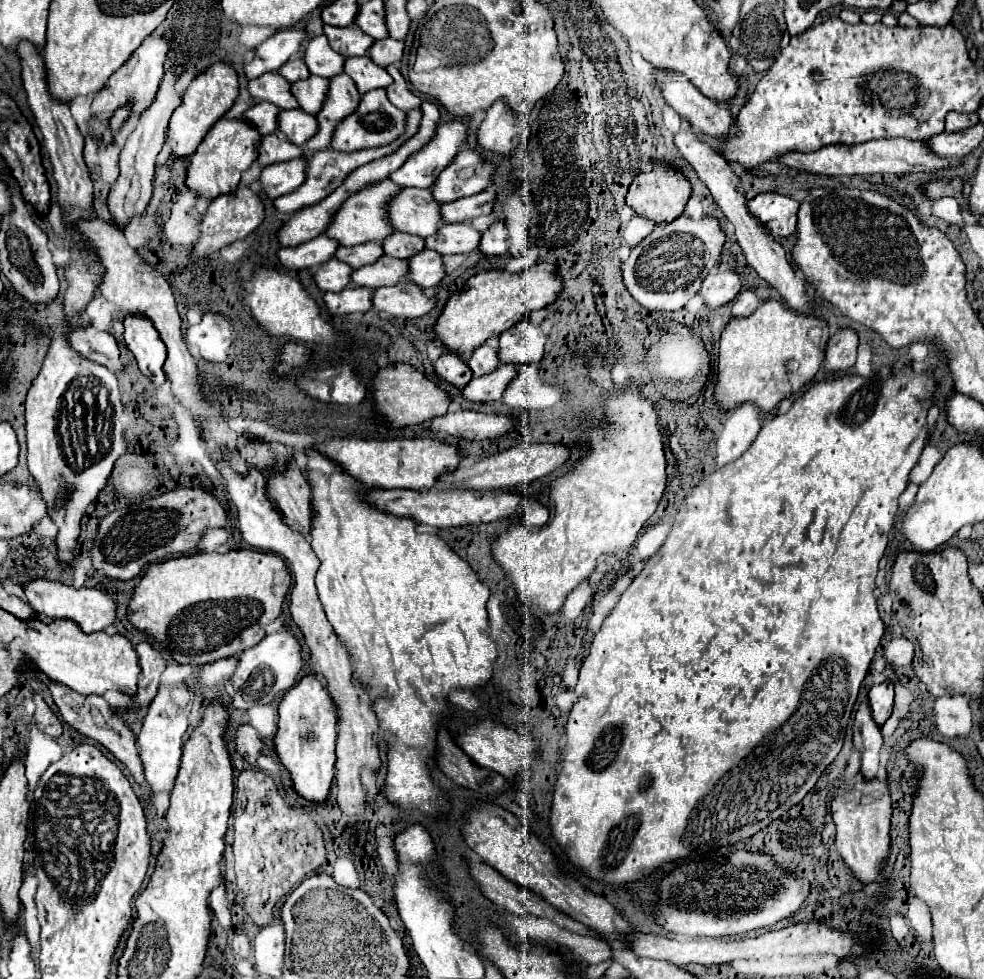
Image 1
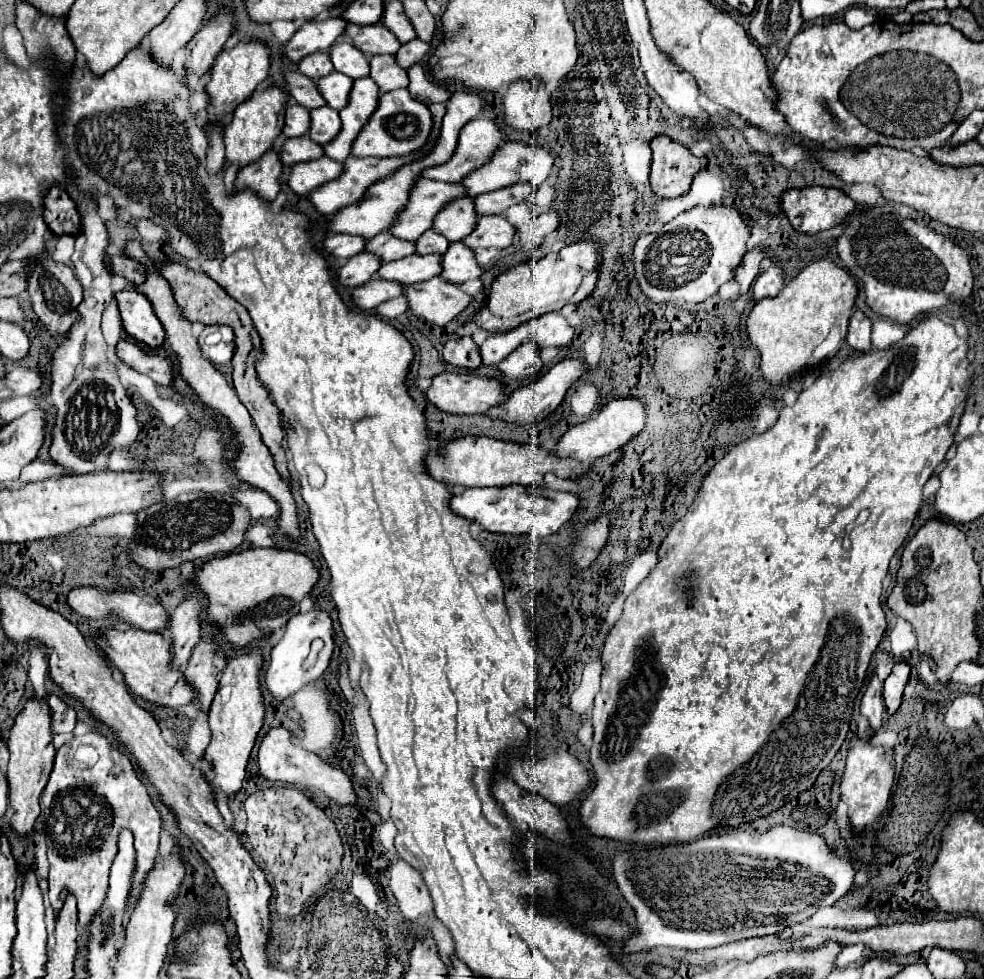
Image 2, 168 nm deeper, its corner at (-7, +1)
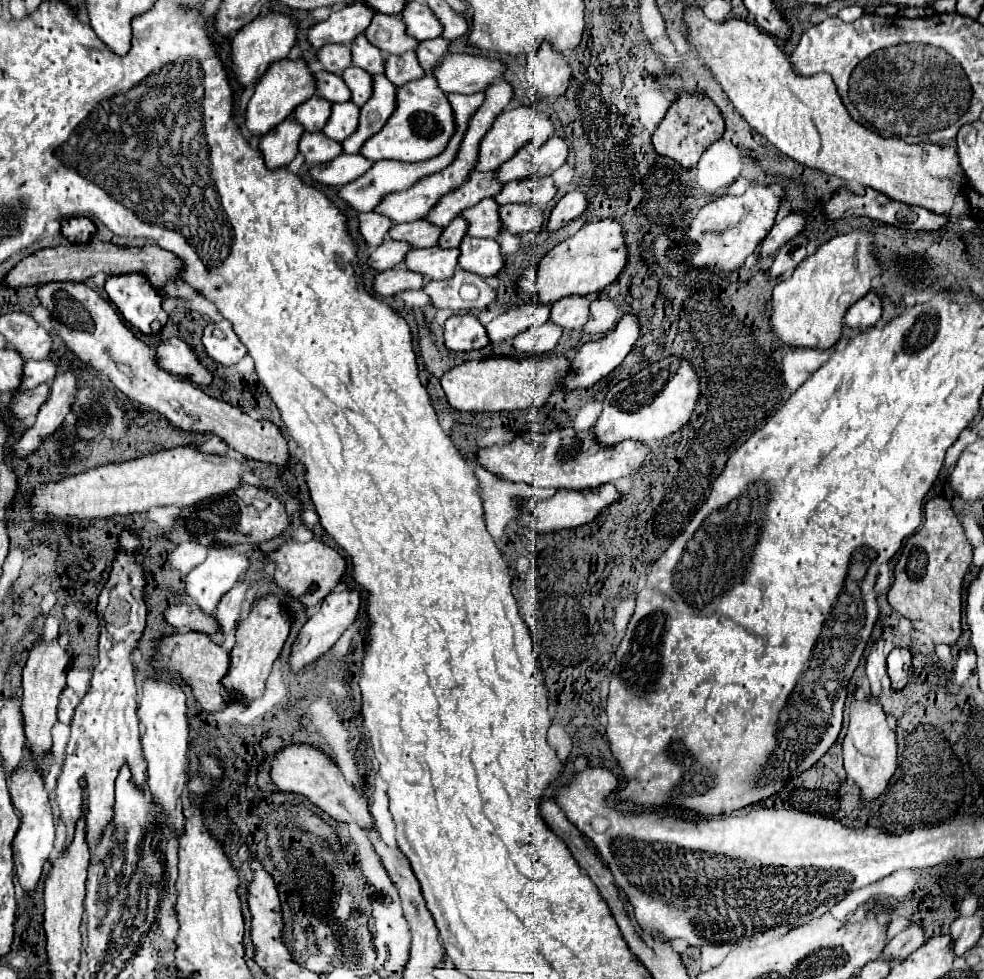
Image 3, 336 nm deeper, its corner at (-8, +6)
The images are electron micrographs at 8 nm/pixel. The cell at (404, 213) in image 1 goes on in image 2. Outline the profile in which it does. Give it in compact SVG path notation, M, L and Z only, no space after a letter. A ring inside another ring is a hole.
M469 197L469 199L459 199L459 203L451 203L447 211L439 211L433 229L447 235L447 239L451 241L461 241L473 233L475 225L477 225L475 203L473 197Z

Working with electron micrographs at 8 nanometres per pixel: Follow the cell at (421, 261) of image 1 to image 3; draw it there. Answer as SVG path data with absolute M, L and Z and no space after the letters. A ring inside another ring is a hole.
M464 236L460 242L460 266L466 272L480 276L494 276L504 266L500 246L492 238Z

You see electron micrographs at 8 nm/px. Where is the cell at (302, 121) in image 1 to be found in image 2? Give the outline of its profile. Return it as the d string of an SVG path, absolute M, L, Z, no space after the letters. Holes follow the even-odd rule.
M319 107L311 111L311 129L309 129L309 137L319 143L319 145L327 145L331 139L337 137L337 133L341 131L341 117L339 111L327 107Z

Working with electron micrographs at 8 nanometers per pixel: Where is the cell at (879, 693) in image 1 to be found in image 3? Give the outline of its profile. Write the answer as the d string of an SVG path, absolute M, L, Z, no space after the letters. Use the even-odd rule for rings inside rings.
M894 648L888 654L888 676L892 690L902 690L912 676L912 654L906 648Z

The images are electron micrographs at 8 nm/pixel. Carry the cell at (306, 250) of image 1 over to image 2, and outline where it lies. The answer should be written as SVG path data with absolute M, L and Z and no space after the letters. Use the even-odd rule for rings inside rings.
M331 233L325 239L325 251L341 257L341 259L349 259L357 253L361 253L365 249L367 239L359 237L359 235L347 235L347 233Z

